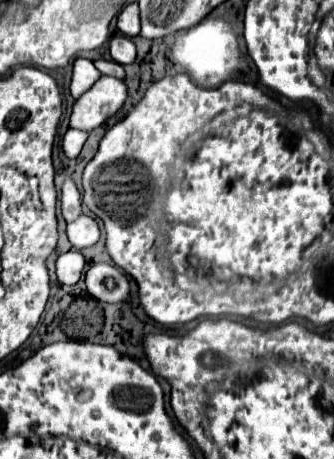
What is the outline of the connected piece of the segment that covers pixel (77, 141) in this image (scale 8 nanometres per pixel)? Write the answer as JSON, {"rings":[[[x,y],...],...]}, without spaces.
{"rings":[[[67,130],[67,134],[63,136],[63,142],[61,142],[65,156],[67,158],[79,158],[87,138],[89,138],[89,134],[85,130]]]}

